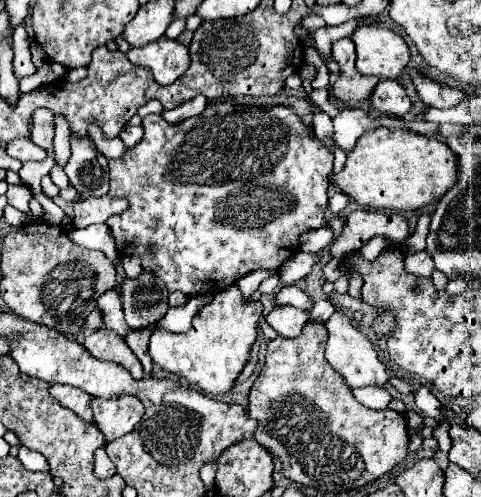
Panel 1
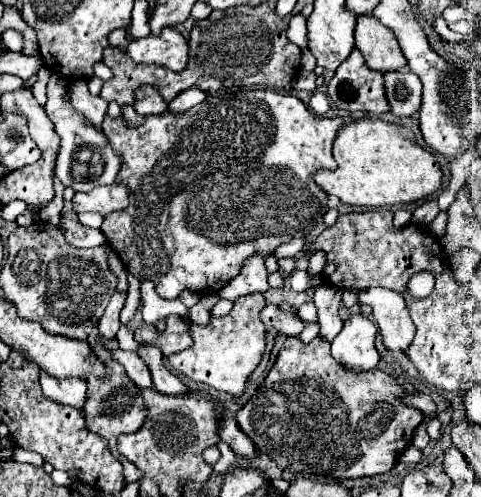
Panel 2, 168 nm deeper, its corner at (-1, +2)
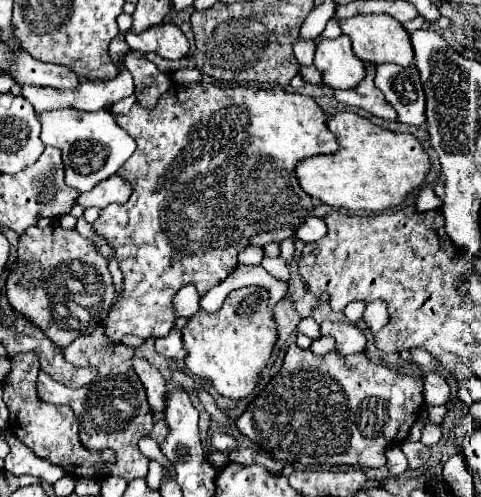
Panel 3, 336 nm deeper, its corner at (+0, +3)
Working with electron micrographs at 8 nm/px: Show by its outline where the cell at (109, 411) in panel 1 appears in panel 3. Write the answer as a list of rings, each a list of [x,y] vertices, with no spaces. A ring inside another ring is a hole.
[[[97,327],[93,333],[77,337],[69,347],[63,349],[63,355],[65,355],[65,361],[69,361],[73,365],[95,367],[97,377],[81,389],[69,389],[69,387],[61,387],[49,375],[39,373],[39,379],[37,379],[39,399],[45,403],[69,405],[75,411],[75,415],[79,419],[81,443],[87,449],[101,451],[101,449],[109,447],[115,451],[117,461],[115,461],[115,465],[109,467],[107,475],[117,475],[125,481],[133,481],[137,477],[147,477],[149,459],[139,451],[137,441],[151,433],[153,411],[147,405],[143,383],[139,381],[137,373],[133,373],[133,367],[131,367],[133,349],[111,341],[105,335],[105,329]]]

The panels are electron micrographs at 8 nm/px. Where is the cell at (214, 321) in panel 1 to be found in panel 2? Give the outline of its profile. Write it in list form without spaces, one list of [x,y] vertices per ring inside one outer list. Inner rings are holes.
[[[246,294],[236,300],[230,314],[222,318],[212,318],[206,326],[192,324],[190,326],[194,338],[192,348],[170,356],[168,358],[170,366],[176,372],[190,376],[196,382],[204,382],[212,386],[214,390],[232,396],[242,396],[246,388],[246,380],[260,364],[266,348],[266,328],[258,318],[264,304],[266,304],[264,294]]]

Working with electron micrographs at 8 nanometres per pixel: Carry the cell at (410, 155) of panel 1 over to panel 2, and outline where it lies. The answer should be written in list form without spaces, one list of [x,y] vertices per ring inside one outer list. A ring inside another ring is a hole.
[[[372,116],[346,122],[338,130],[334,158],[338,162],[336,172],[316,170],[312,178],[326,194],[350,206],[382,208],[410,204],[434,194],[442,184],[442,170],[436,156],[416,142],[410,128]]]

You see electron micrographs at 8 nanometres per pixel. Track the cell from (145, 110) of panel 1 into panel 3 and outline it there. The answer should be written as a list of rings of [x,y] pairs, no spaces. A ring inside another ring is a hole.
[[[131,51],[125,59],[127,69],[135,79],[135,97],[141,107],[155,109],[157,99],[171,89],[171,79],[163,75],[155,63],[143,59],[139,51]]]

